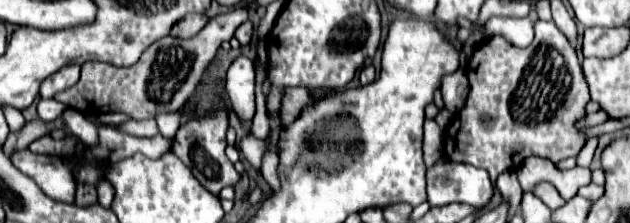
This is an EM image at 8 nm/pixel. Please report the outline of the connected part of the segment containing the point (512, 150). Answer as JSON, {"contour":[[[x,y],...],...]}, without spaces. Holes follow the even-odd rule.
{"contour":[[[538,20],[538,22],[534,24],[534,42],[532,42],[528,48],[516,48],[516,46],[510,44],[504,36],[492,36],[492,38],[488,38],[488,40],[476,50],[476,54],[470,58],[466,76],[468,76],[468,80],[470,80],[470,94],[468,94],[468,100],[466,100],[464,108],[458,112],[454,126],[450,126],[450,128],[446,130],[446,134],[444,134],[444,152],[446,152],[446,156],[448,156],[452,162],[472,164],[472,166],[476,166],[476,168],[484,168],[484,170],[490,174],[492,184],[494,184],[494,190],[496,190],[496,198],[492,198],[492,206],[498,206],[498,204],[500,204],[500,198],[502,198],[500,192],[498,192],[498,188],[496,188],[496,178],[498,178],[502,172],[516,170],[516,168],[524,162],[524,158],[528,158],[528,156],[540,156],[540,158],[546,158],[546,160],[558,164],[560,160],[566,160],[566,158],[576,156],[576,154],[584,148],[584,144],[588,142],[586,128],[578,128],[576,124],[578,124],[578,120],[582,120],[582,118],[586,116],[586,104],[590,102],[590,92],[588,92],[588,86],[586,86],[586,80],[584,80],[584,74],[582,74],[582,68],[580,68],[576,50],[570,46],[570,42],[564,38],[564,34],[556,28],[554,22],[542,22],[542,20]],[[538,48],[540,48],[540,64],[542,64],[540,68],[542,68],[542,70],[536,72],[536,68],[532,66],[532,58],[536,58]],[[474,92],[484,94],[484,98],[486,98],[488,102],[492,102],[492,104],[474,104]]]}

